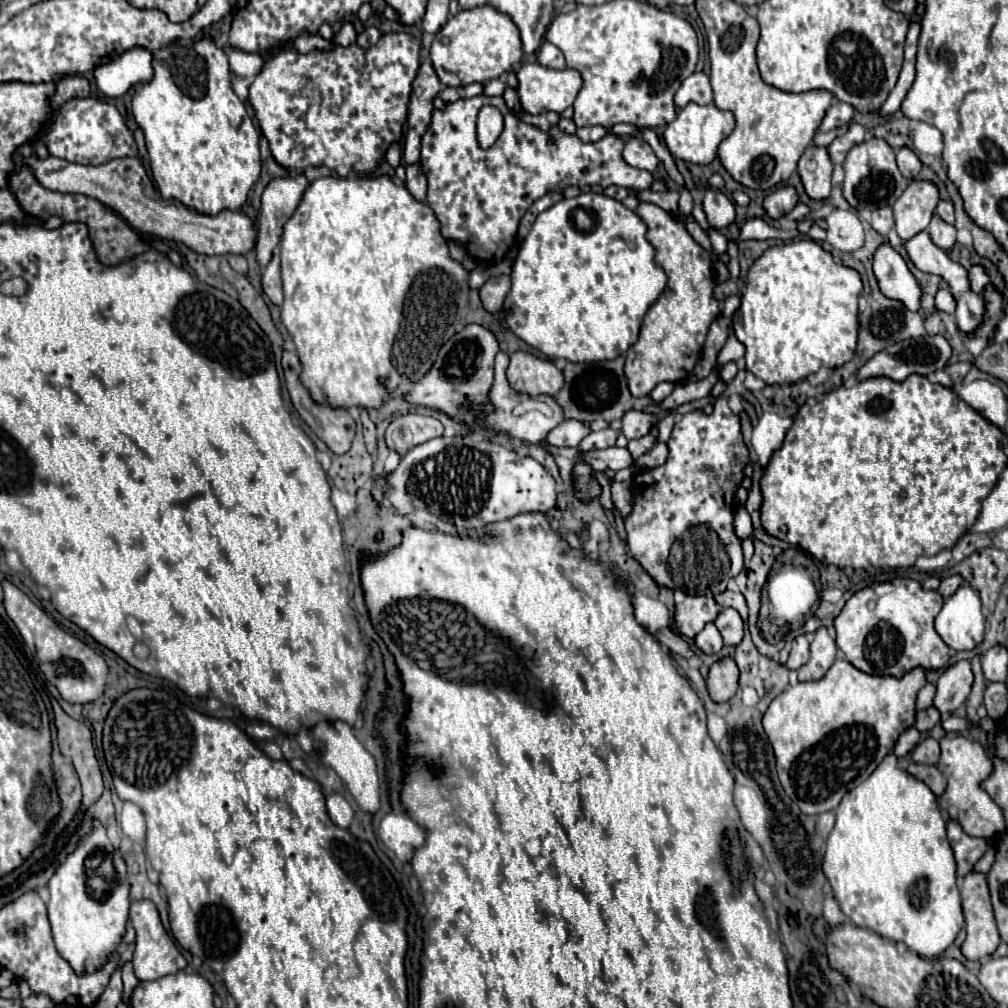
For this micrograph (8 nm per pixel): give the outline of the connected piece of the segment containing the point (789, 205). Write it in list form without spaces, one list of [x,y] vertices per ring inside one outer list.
[[[783,186],[783,188],[773,190],[773,192],[765,198],[763,208],[765,208],[765,212],[767,212],[771,218],[779,220],[781,216],[789,214],[789,212],[795,208],[797,202],[799,202],[797,190],[795,190],[793,186]]]

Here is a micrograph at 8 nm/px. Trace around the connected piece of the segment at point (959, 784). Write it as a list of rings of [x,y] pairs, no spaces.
[[[967,736],[941,738],[941,758],[937,762],[937,768],[947,778],[947,788],[939,796],[939,806],[947,810],[949,816],[957,820],[969,836],[991,838],[993,834],[1005,830],[1005,818],[1001,808],[981,788],[981,782],[993,774],[993,762],[979,742]]]

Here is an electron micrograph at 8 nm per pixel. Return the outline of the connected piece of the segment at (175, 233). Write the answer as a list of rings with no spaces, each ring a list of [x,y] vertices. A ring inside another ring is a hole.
[[[29,142],[21,144],[15,154],[21,156],[23,164],[35,174],[37,182],[49,190],[83,194],[99,200],[109,206],[117,214],[121,214],[137,232],[149,234],[163,240],[175,240],[189,246],[193,252],[215,256],[215,254],[247,254],[255,246],[255,226],[251,218],[243,212],[221,210],[215,216],[201,214],[197,210],[187,208],[179,200],[163,200],[151,178],[147,176],[143,164],[137,158],[115,158],[107,164],[99,166],[83,166],[73,164],[57,156],[39,158],[33,154],[33,146]]]

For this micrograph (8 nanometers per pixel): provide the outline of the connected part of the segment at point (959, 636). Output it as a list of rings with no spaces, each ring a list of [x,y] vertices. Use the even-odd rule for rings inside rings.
[[[963,584],[949,596],[935,618],[935,630],[953,650],[973,650],[983,642],[985,616],[977,592]]]

